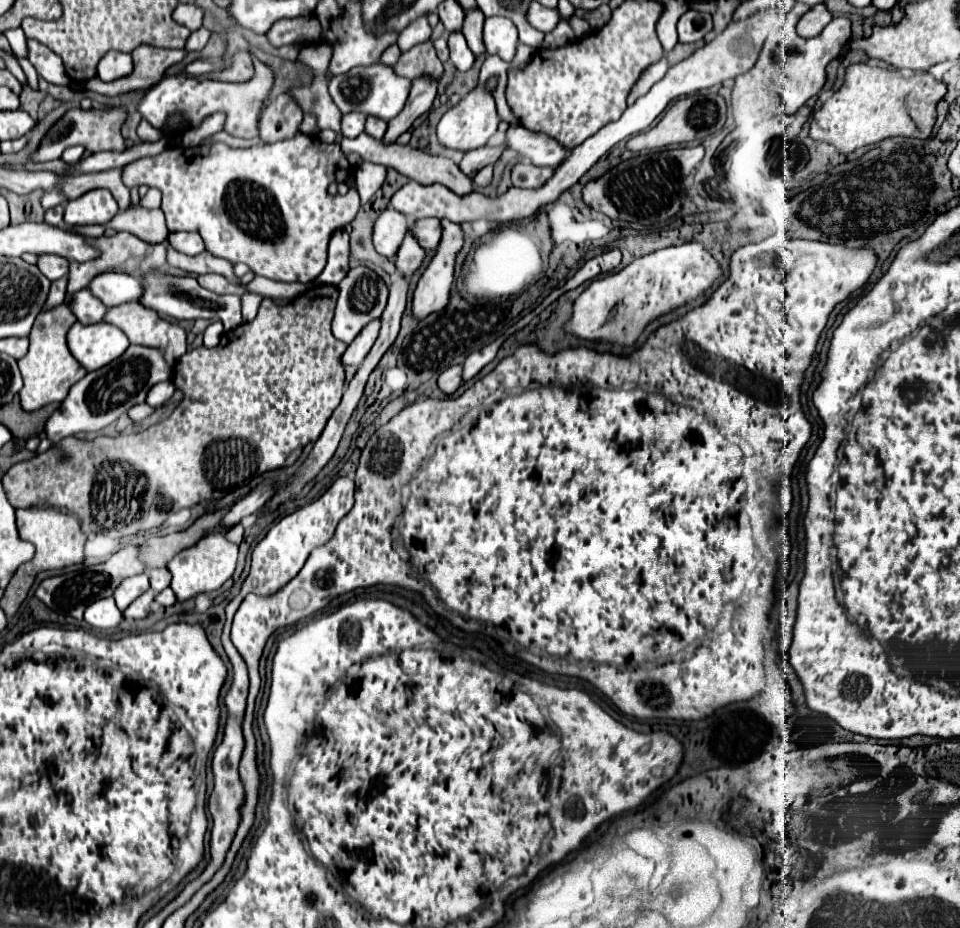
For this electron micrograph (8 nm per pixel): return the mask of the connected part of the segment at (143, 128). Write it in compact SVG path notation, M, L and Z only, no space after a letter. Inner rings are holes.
M142 119L140 121L140 125L138 125L138 137L140 137L140 141L158 141L160 137L162 137L162 133L158 131L158 129L154 129L146 119Z

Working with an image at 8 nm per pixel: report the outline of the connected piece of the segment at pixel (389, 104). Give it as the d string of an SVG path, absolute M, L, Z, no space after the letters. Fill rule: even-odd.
M374 63L368 67L352 67L352 71L342 73L342 75L334 75L330 79L330 95L334 99L334 103L338 105L338 109L342 113L348 111L360 111L364 115L374 115L380 117L384 121L390 121L392 117L396 117L410 93L410 81L396 75L392 67L384 65L384 63Z

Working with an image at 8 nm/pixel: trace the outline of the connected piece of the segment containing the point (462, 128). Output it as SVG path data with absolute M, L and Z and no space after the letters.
M496 77L488 79L486 85L478 85L474 87L466 97L460 99L458 105L454 105L450 111L444 113L444 117L438 123L438 141L450 149L458 149L458 151L472 151L478 149L482 145L486 145L486 141L496 133L500 117L496 113L496 105L494 105L494 97L492 91L496 87Z

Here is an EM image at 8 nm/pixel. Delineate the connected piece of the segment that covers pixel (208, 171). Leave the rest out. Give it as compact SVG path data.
M296 133L296 137L292 139L284 139L284 141L276 141L270 145L258 145L258 147L250 147L250 149L232 149L224 143L214 143L214 145L200 145L200 147L192 147L192 149L164 149L160 155L156 157L144 157L138 159L134 163L128 163L122 167L122 181L132 187L132 185L148 185L148 187L156 187L162 191L162 211L166 215L166 227L168 231L194 231L200 233L200 237L204 239L206 251L216 255L216 257L224 257L232 263L246 263L252 267L252 271L256 275L274 279L274 281L300 281L300 283L310 283L314 281L324 265L326 265L326 251L328 251L328 241L332 237L332 233L336 229L346 227L358 213L360 209L360 199L346 199L346 197L330 197L328 195L328 185L334 183L338 179L338 183L350 179L350 163L346 161L346 155L342 153L340 145L336 143L322 143L320 139L312 137L312 135L304 135L304 133Z

